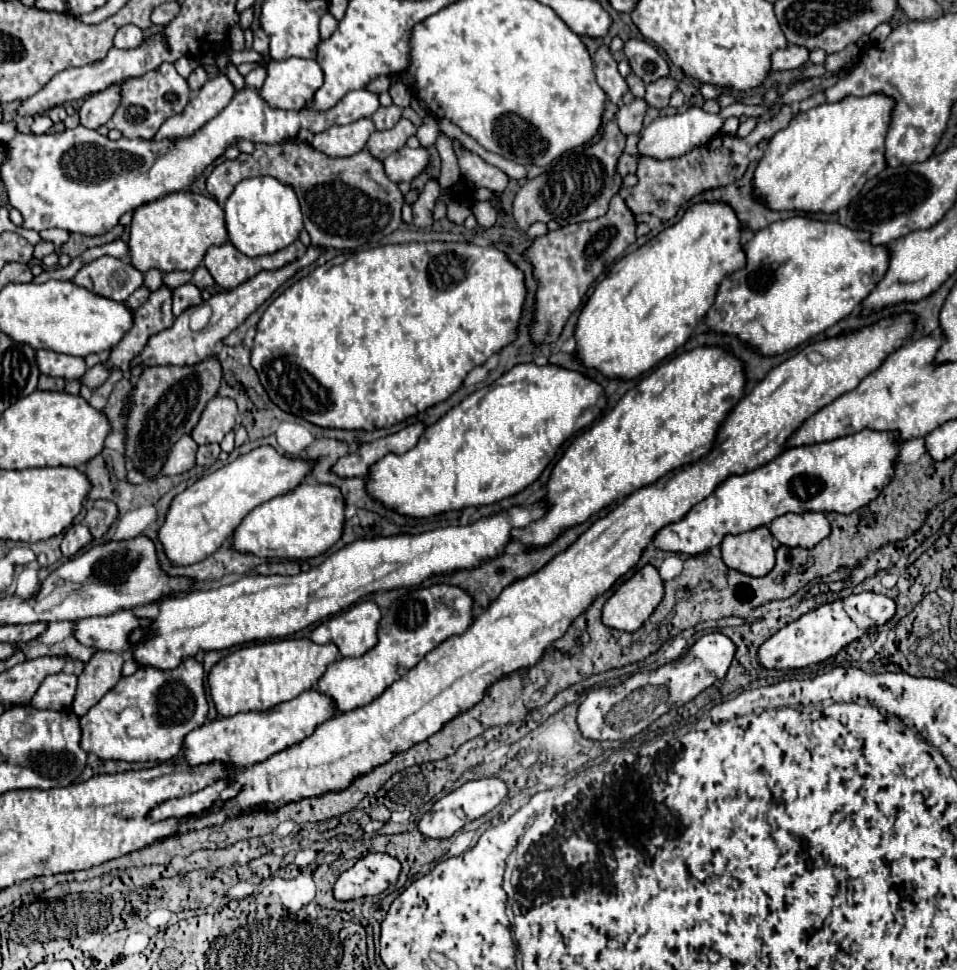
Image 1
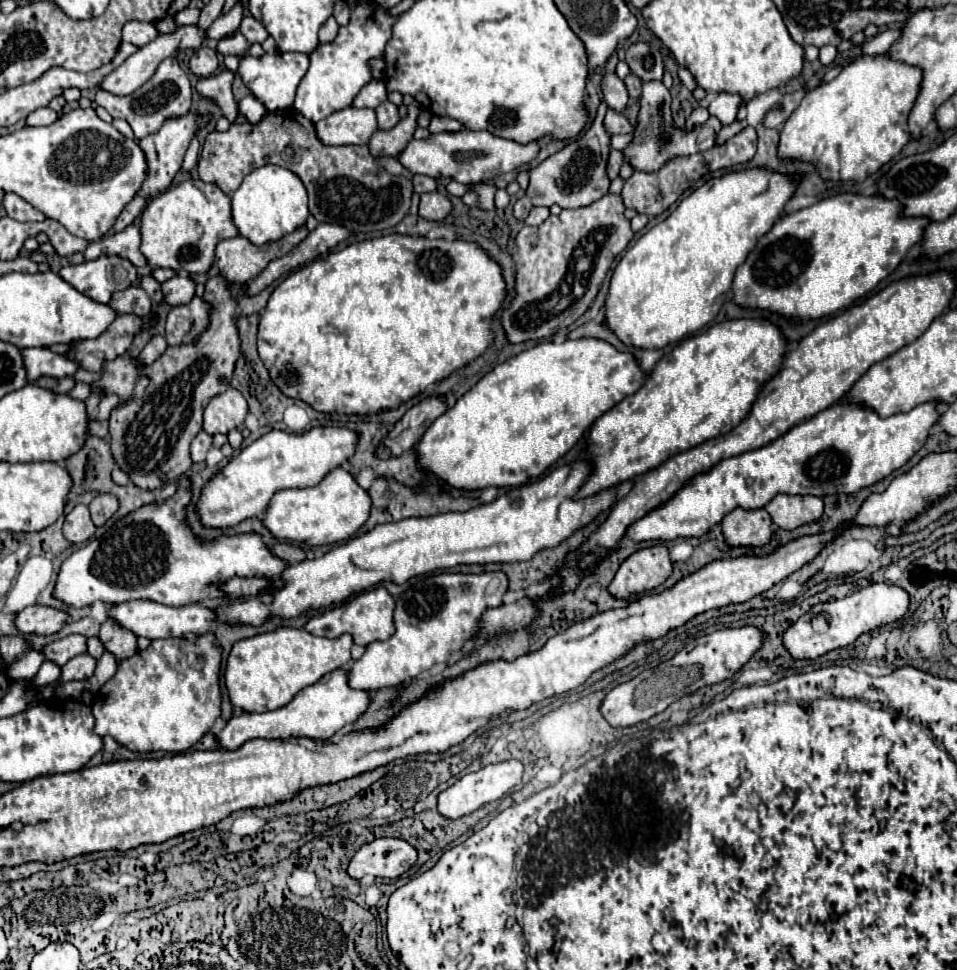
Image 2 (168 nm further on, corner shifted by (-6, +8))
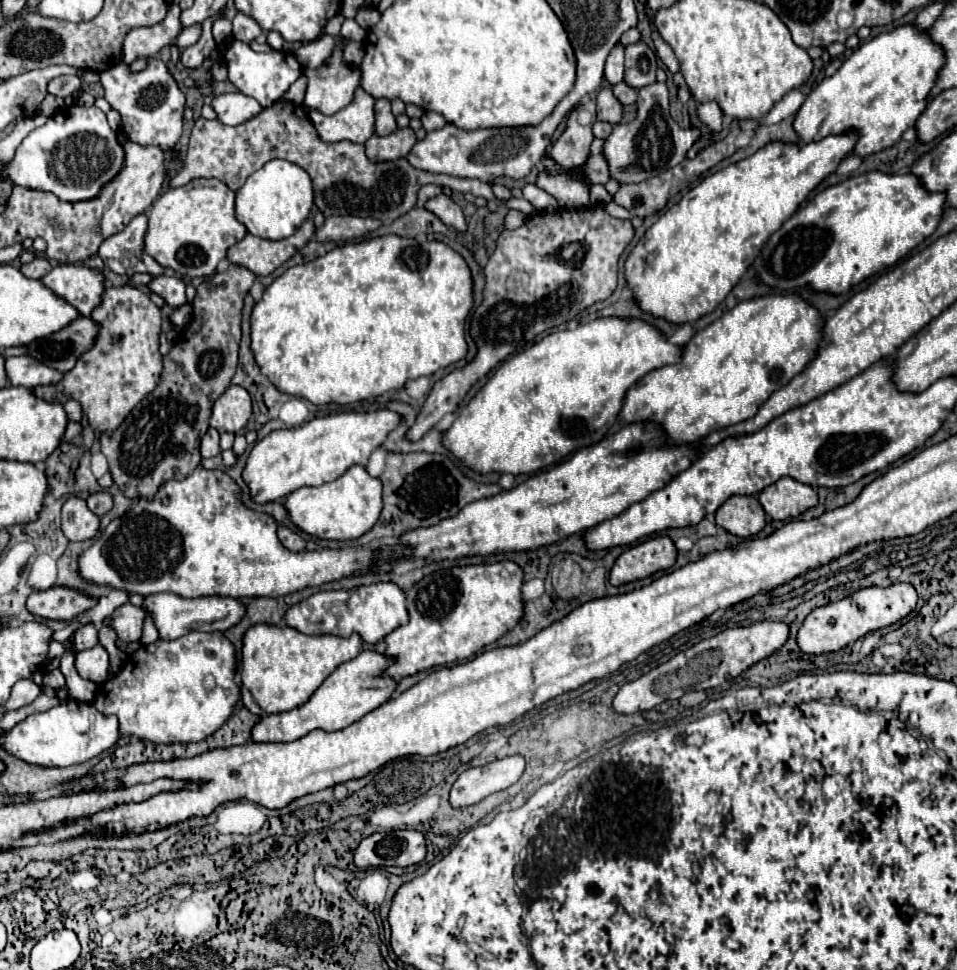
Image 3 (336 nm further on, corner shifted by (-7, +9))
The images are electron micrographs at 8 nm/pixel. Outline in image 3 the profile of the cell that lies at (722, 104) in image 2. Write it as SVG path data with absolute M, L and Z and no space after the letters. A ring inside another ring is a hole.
M714 101L702 103L696 109L696 115L710 131L722 131L722 111L720 111L718 103L714 103Z

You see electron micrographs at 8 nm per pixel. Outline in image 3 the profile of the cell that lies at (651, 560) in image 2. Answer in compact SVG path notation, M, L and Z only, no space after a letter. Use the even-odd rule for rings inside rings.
M668 535L646 539L630 549L626 549L614 563L610 571L612 585L624 585L628 581L644 579L656 571L670 569L676 563L676 547Z

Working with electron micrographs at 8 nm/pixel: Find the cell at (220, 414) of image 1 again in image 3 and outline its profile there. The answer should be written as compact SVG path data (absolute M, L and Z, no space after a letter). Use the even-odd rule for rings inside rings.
M230 385L212 407L210 427L218 433L238 433L252 417L252 401L244 387Z

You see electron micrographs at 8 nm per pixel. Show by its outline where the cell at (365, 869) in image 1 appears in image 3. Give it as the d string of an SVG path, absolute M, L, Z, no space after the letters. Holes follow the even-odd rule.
M398 829L398 831L380 831L364 837L354 851L354 863L360 869L368 867L408 867L416 865L426 857L426 839L420 831Z

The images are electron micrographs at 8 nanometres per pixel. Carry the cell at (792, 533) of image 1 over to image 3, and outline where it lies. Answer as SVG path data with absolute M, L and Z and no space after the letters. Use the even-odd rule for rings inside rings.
M782 477L762 489L758 501L772 519L788 521L796 519L802 511L814 507L818 503L818 495L810 485L794 481L792 477Z

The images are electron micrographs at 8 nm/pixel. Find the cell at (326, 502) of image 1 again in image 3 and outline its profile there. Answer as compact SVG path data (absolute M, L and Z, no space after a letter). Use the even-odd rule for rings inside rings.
M364 465L350 467L336 481L318 485L318 487L300 487L286 497L286 509L294 525L302 531L316 535L320 539L348 541L358 539L374 527L382 511L382 483L376 477L370 477Z

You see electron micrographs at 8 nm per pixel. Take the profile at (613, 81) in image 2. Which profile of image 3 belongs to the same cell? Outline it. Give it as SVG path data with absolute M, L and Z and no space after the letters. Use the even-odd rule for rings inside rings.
M610 87L600 89L598 99L596 99L596 111L598 111L598 121L606 121L610 125L618 125L620 123L620 119L622 119L622 105L612 95Z

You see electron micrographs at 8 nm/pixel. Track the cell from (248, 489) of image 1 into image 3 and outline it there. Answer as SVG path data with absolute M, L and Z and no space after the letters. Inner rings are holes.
M390 409L370 413L336 413L316 417L296 429L272 431L262 441L256 441L244 467L244 481L250 487L256 503L280 501L292 491L308 485L322 485L338 479L352 465L366 465L372 451L384 445L388 433L402 423L402 417Z

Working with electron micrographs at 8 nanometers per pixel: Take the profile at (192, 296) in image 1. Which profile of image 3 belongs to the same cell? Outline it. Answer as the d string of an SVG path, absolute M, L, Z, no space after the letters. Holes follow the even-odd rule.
M168 275L152 277L152 281L148 283L148 289L160 295L172 307L180 307L186 303L186 295L184 295L186 285L180 277L168 277Z

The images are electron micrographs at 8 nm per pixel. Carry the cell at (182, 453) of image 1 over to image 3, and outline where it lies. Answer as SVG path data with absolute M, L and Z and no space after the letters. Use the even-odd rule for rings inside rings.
M208 429L206 435L202 437L202 443L200 443L200 451L202 451L202 457L214 457L220 453L220 435L216 429Z

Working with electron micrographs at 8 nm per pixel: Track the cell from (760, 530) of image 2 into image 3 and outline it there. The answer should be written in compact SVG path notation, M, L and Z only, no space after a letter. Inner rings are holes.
M732 495L716 511L716 525L746 539L764 529L766 515L754 495Z

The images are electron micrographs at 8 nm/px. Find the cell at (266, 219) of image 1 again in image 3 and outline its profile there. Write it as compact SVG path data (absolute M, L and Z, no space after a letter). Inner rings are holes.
M272 159L254 171L236 193L236 217L246 225L248 233L262 239L290 237L302 225L314 205L314 189L310 175L296 163L286 159Z

